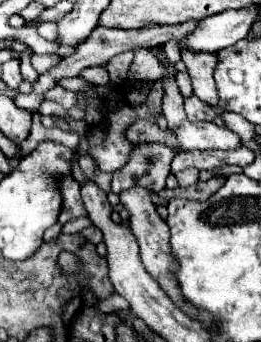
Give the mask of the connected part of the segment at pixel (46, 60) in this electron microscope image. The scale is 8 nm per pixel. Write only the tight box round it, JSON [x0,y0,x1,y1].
[31,53,59,73]

